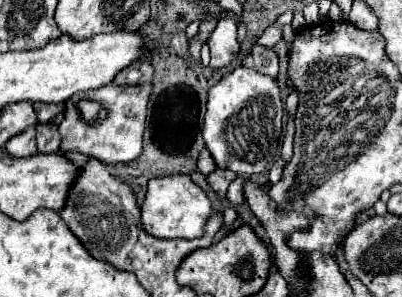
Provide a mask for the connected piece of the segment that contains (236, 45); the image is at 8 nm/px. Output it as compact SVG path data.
M220 18L216 24L216 30L208 38L210 46L210 68L220 70L226 68L240 52L240 42L238 42L238 30L236 22L232 18Z

